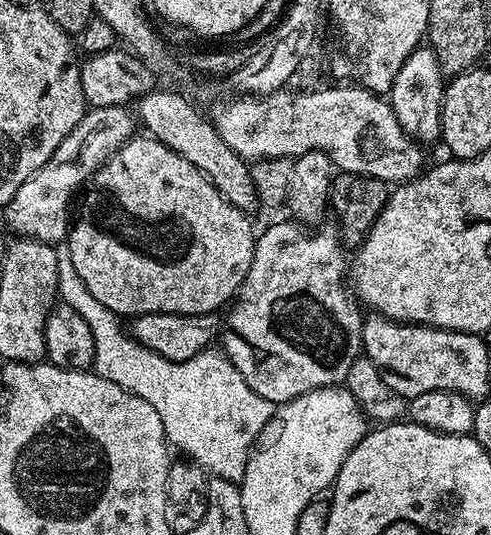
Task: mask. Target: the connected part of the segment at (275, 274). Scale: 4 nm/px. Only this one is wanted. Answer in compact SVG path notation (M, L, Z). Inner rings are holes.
M288 222L273 223L262 235L260 232L256 236L253 245L251 269L247 269L247 277L241 282L241 290L237 292L231 306L228 308L228 311L230 310L229 316L227 314L224 316L223 330L219 335L219 343L222 343L220 346L223 348L223 354L231 361L231 365L235 365L235 369L243 377L243 381L247 381L247 385L251 385L251 389L255 389L255 393L259 393L259 397L263 397L274 405L291 402L291 400L301 397L305 393L311 393L312 390L321 390L324 387L335 387L344 384L351 365L363 353L361 345L363 311L358 300L354 298L347 286L347 259L345 263L347 251L341 245L340 234L332 226L329 226L330 228L322 226L320 229L306 229L296 222Z

